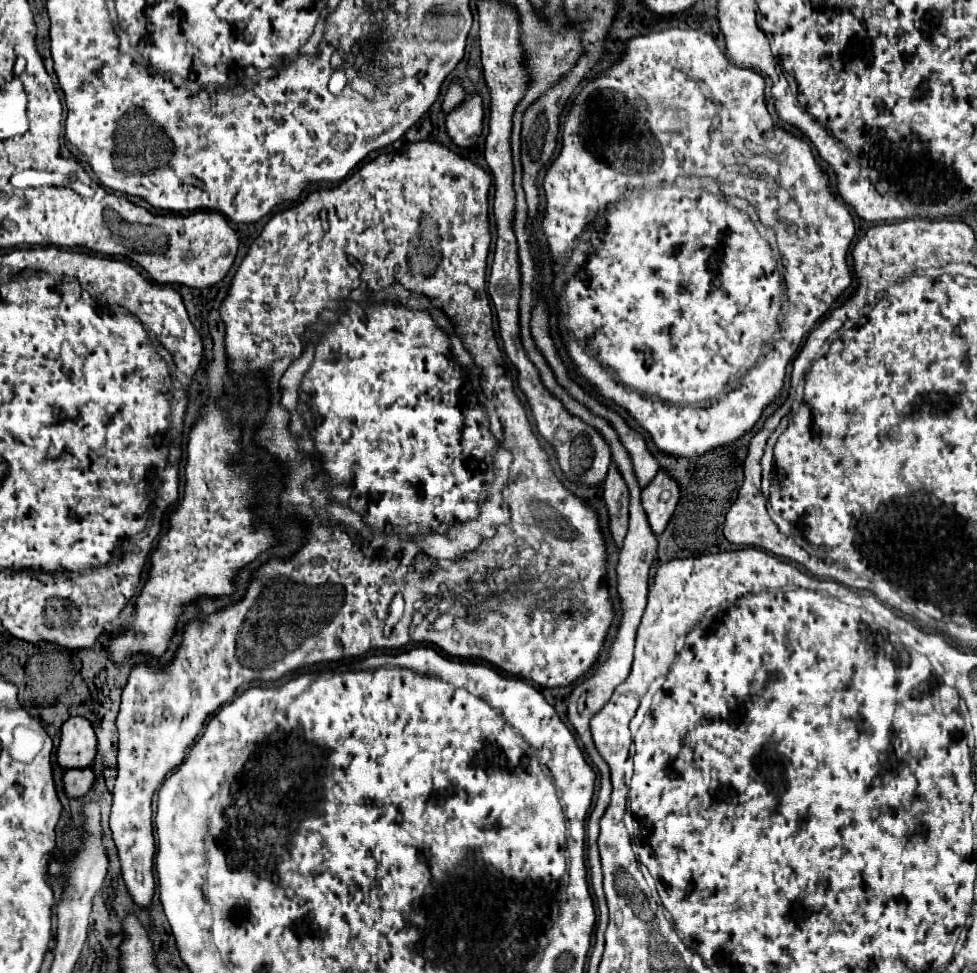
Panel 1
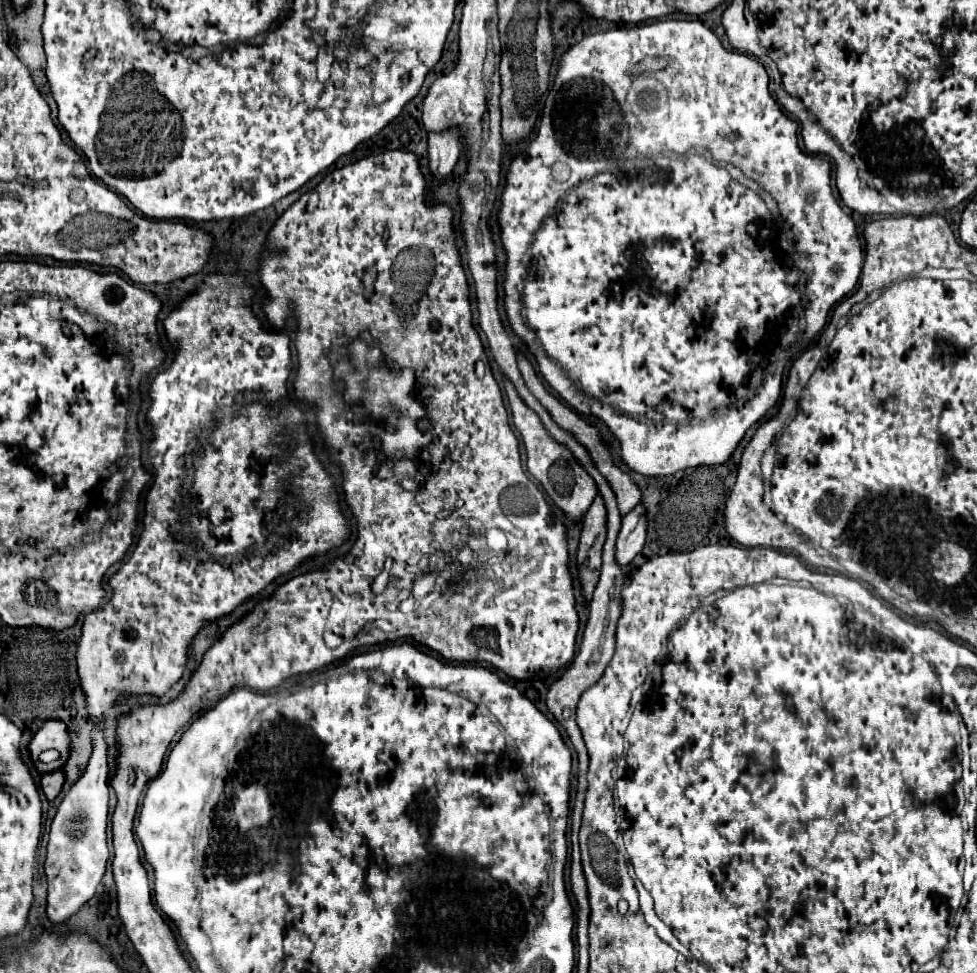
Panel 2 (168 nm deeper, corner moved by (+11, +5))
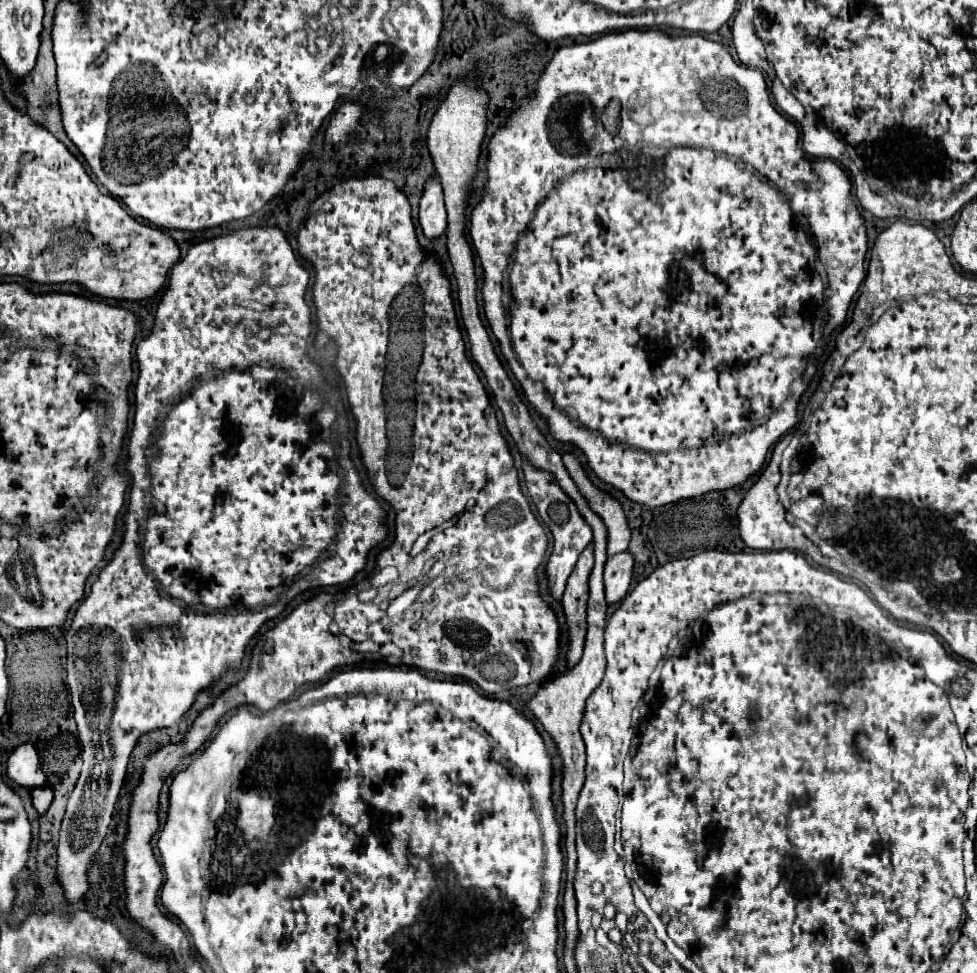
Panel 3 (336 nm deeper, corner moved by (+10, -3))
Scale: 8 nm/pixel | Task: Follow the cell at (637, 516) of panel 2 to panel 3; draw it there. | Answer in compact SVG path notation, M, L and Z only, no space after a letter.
M622 551L610 555L604 569L604 585L606 585L606 601L612 605L628 593L634 571L634 555L630 551Z

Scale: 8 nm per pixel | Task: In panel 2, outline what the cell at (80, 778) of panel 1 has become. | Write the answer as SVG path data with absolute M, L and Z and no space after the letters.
M63 771L45 773L45 775L41 777L41 789L43 789L43 793L45 793L45 797L47 797L49 801L53 801L55 795L61 793L63 783L65 783L65 775L63 775Z

